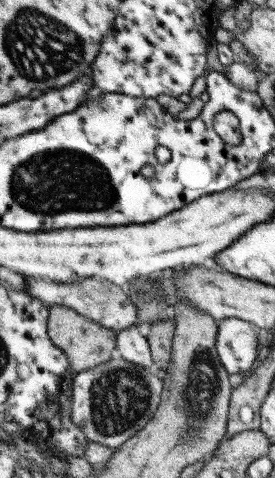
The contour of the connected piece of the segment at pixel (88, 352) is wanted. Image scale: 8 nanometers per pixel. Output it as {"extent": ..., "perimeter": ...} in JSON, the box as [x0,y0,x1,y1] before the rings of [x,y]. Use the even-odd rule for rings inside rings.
{"extent":[47,305,115,373],"perimeter":[[[62,305],[48,308],[47,337],[64,355],[74,373],[106,363],[115,355],[115,333]]]}

